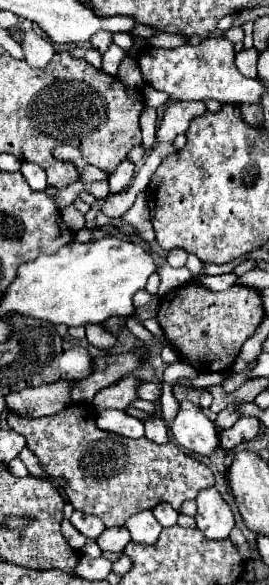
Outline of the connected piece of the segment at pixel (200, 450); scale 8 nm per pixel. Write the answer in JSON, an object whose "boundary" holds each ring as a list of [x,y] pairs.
{"boundary":[[[188,400],[180,404],[176,418],[170,422],[170,432],[180,446],[194,454],[210,456],[214,448],[218,448],[214,422],[210,422],[204,412]]]}

